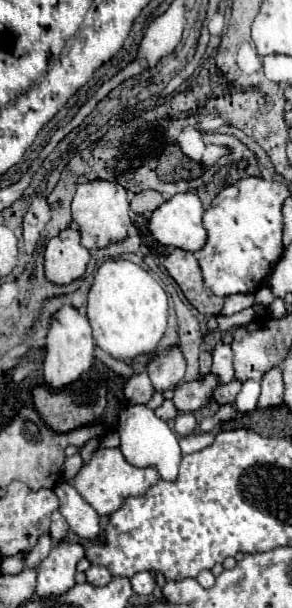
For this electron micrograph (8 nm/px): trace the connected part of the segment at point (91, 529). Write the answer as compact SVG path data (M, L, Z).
M66 481L58 483L54 487L58 499L60 499L60 513L66 517L70 529L80 539L94 541L100 533L100 517L98 513L80 497L80 493Z

